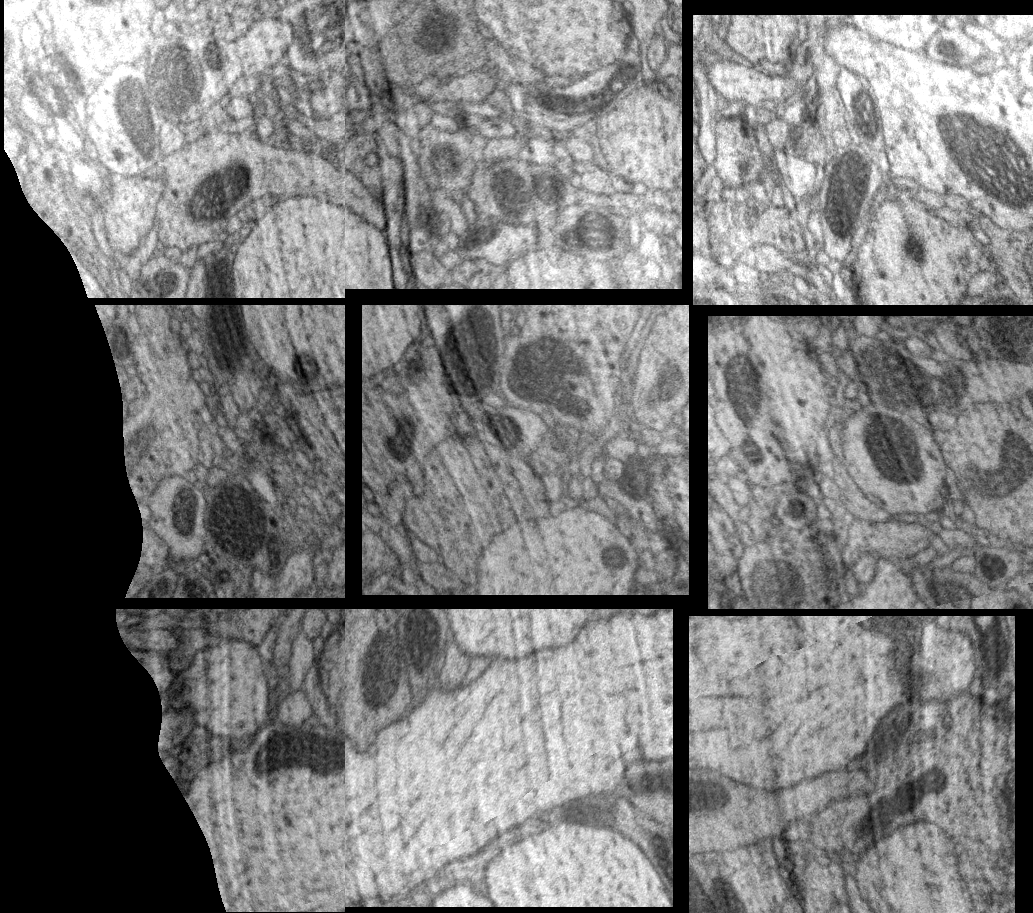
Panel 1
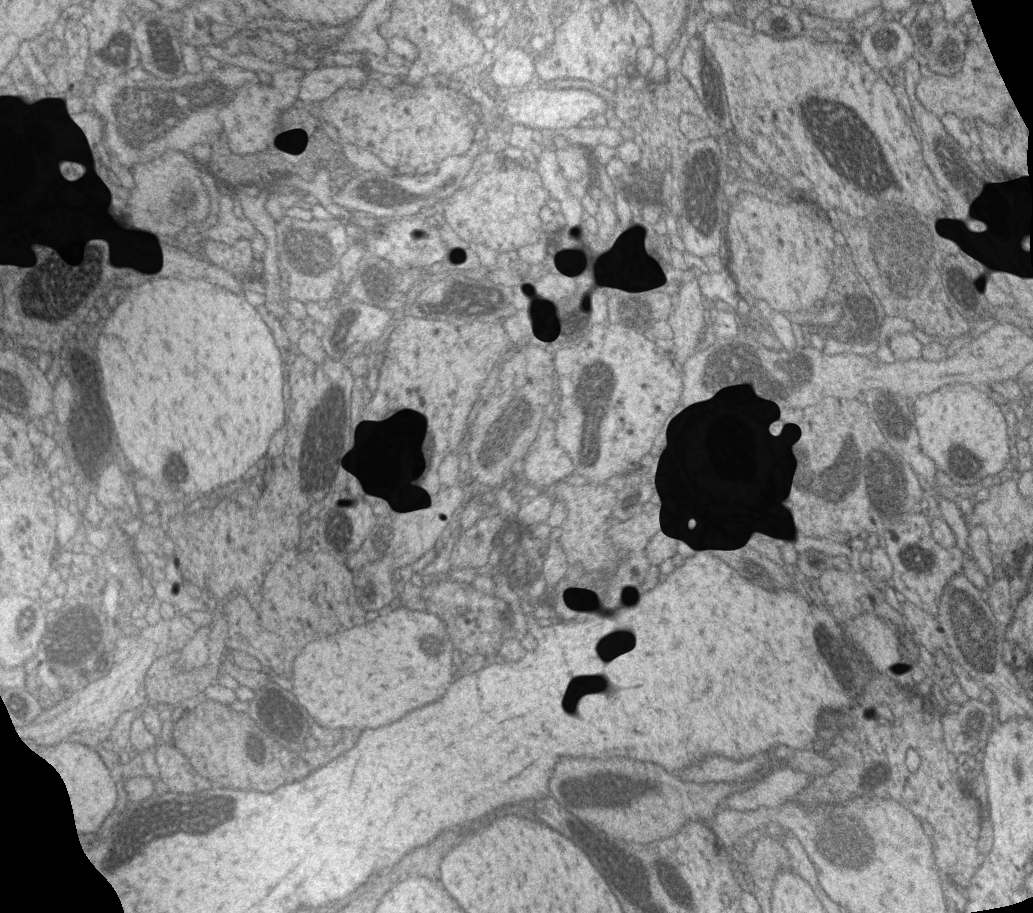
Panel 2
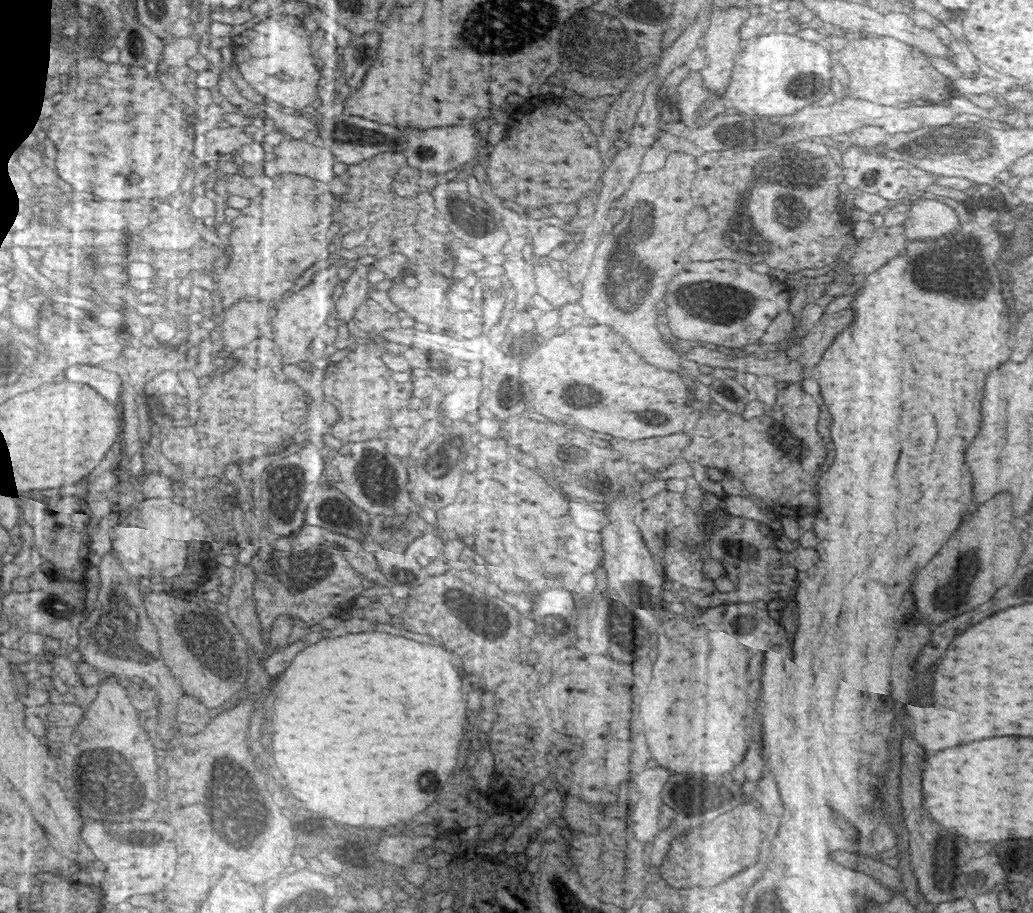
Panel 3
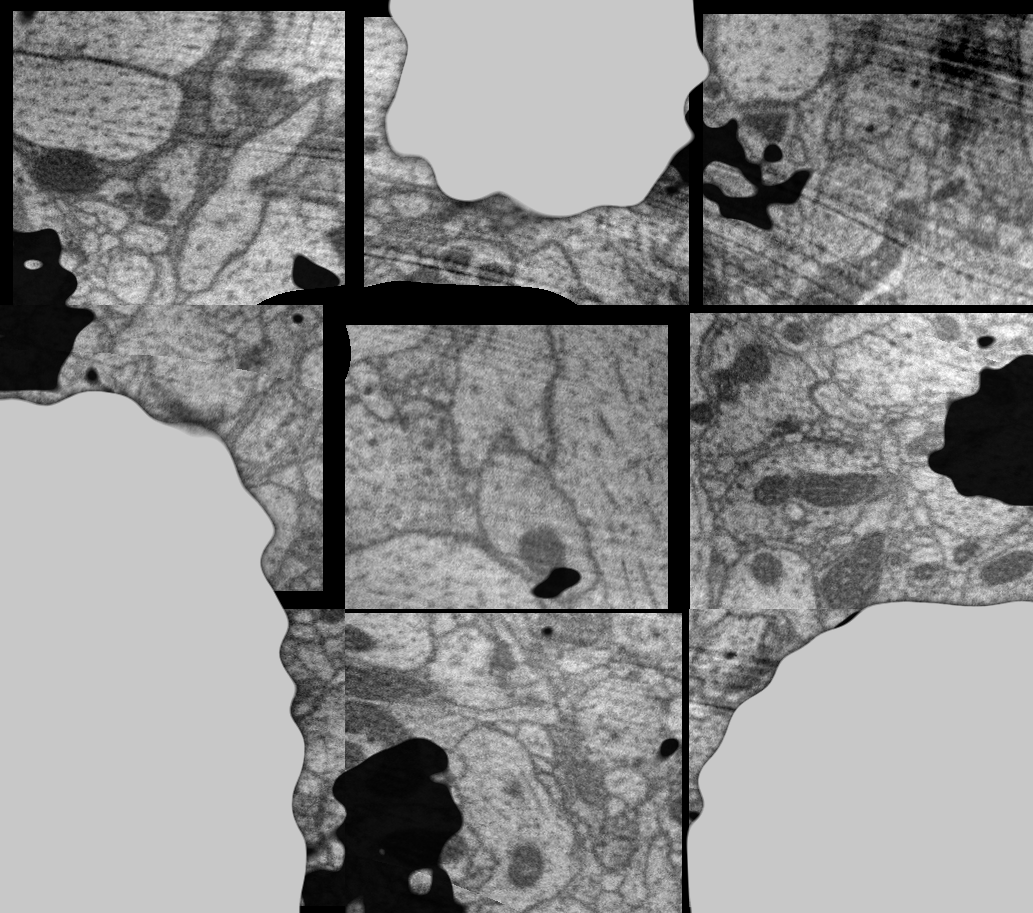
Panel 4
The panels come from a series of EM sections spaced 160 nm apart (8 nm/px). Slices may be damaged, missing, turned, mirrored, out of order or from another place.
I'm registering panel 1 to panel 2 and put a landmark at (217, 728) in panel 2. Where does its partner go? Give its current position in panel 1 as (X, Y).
(349, 653)

